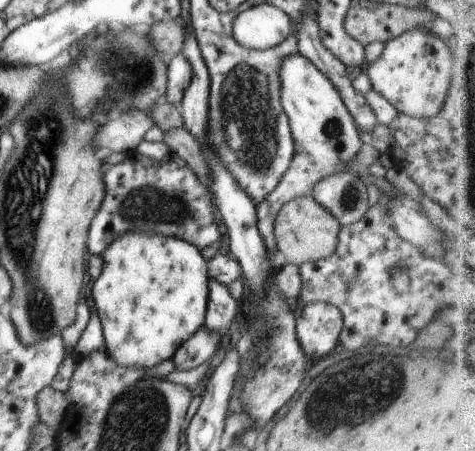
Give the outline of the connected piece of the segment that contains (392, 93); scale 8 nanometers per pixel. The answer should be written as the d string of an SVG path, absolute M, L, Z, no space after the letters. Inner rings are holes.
M409 30L391 38L384 43L385 49L379 59L368 65L365 72L369 76L372 90L395 107L398 112L414 117L415 119L429 119L434 117L443 108L454 72L452 51L448 47L446 38L442 38L437 32L423 33L423 31Z

